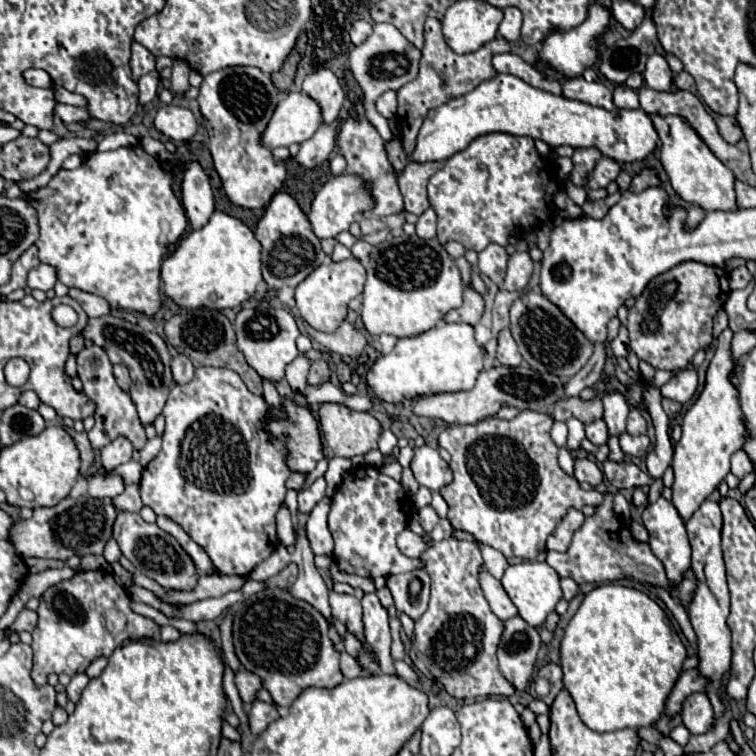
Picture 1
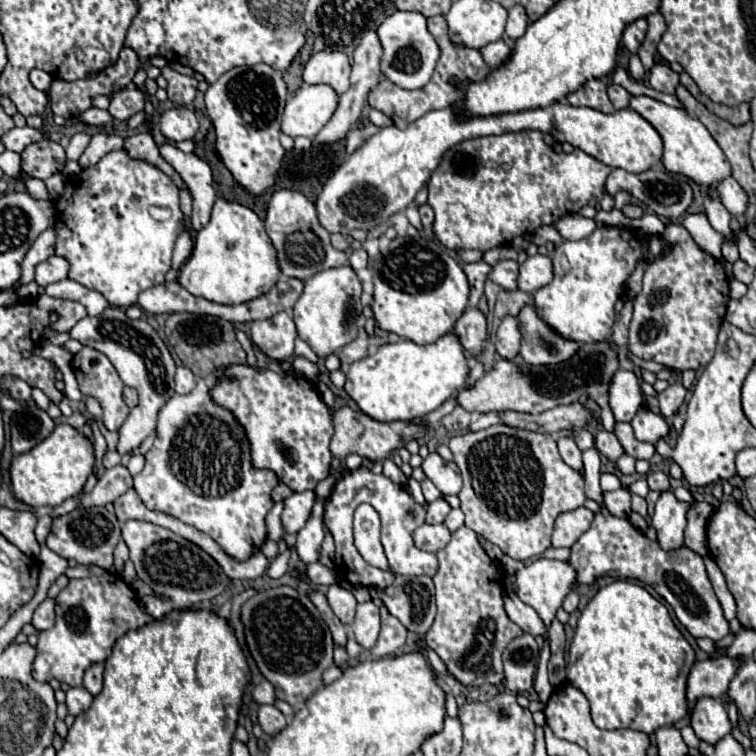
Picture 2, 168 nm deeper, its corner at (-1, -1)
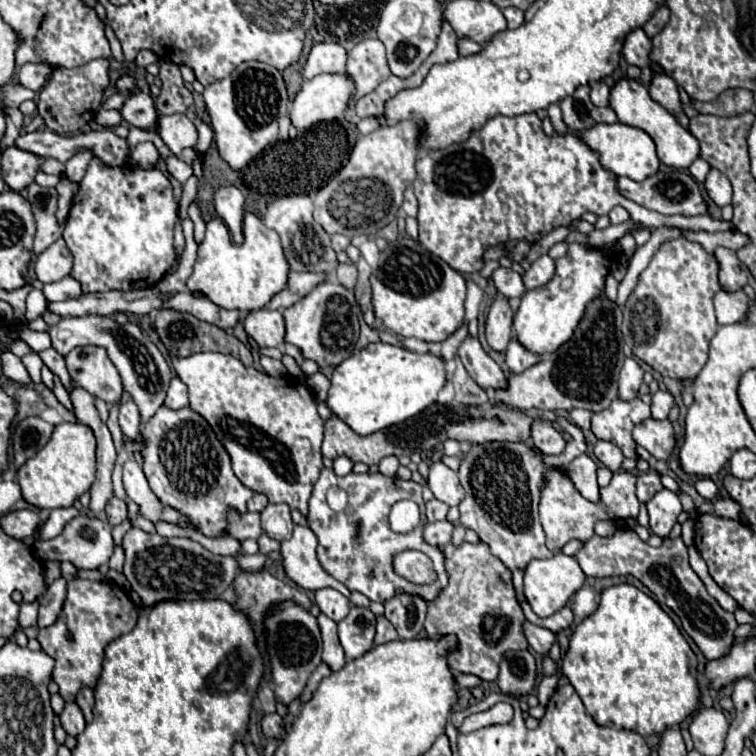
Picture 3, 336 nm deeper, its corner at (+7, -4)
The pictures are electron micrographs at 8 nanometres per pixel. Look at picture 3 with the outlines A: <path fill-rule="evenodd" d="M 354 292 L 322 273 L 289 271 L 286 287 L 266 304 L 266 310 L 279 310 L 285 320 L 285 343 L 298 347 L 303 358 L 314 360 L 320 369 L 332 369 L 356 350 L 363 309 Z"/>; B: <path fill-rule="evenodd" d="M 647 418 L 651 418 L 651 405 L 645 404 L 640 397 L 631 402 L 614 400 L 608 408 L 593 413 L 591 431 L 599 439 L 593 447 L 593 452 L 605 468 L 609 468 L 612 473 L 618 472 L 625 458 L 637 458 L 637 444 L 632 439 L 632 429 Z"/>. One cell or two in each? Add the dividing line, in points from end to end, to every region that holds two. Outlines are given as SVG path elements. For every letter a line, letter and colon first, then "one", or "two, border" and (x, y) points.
A: two, border (329, 277), (324, 278), (295, 303), (281, 311)
B: two, border (599, 440), (610, 441), (625, 457)

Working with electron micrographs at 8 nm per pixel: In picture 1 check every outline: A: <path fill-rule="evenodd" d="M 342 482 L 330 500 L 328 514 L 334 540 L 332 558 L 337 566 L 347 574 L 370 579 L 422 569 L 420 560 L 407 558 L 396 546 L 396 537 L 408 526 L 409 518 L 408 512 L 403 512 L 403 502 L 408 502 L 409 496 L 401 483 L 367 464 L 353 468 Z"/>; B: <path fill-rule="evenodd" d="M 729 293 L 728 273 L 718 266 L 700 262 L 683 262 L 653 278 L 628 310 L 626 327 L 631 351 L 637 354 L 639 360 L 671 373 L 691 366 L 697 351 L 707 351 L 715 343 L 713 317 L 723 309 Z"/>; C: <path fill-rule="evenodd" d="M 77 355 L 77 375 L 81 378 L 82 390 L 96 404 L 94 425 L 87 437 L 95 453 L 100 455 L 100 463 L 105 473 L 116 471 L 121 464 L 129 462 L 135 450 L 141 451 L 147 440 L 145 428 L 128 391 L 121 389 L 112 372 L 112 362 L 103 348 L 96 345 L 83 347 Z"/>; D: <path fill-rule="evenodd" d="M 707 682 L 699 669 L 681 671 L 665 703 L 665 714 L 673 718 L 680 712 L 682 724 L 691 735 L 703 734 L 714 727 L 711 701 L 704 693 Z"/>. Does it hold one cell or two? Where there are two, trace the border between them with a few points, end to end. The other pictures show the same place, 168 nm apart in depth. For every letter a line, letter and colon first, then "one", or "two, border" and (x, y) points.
A: one
B: one
C: two, border (133, 451), (128, 441), (120, 437), (115, 438), (97, 452)
D: two, border (703, 692), (693, 691), (682, 702), (680, 712)

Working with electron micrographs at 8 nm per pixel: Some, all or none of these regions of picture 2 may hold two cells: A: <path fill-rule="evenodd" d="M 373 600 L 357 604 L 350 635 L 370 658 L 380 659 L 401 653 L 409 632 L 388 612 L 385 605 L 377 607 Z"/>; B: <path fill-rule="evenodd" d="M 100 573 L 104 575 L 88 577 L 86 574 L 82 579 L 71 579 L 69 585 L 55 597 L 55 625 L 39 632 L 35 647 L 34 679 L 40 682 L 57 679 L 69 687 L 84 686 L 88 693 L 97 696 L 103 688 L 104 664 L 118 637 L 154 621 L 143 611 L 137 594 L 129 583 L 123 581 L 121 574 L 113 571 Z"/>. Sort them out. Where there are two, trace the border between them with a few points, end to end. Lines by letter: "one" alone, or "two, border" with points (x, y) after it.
A: two, border (379, 607), (379, 632), (373, 647), (367, 652)
B: two, border (103, 665), (99, 662), (94, 662), (82, 675), (83, 685)

